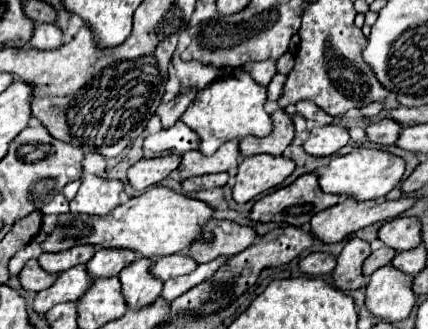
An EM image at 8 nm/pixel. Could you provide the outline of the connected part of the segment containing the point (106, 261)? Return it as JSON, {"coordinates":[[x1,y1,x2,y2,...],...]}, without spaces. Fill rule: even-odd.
{"coordinates":[[98,248,96,254,88,260,86,270,90,270,92,278,112,278,122,272,122,268,130,266,138,256,134,252,122,252,122,250,104,250]]}

